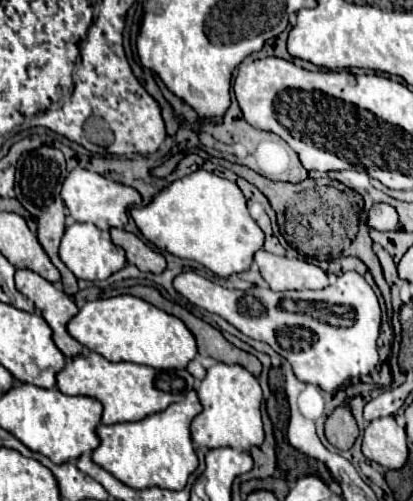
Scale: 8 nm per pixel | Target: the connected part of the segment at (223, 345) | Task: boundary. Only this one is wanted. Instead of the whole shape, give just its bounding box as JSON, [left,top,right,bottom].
[128,286,262,376]

